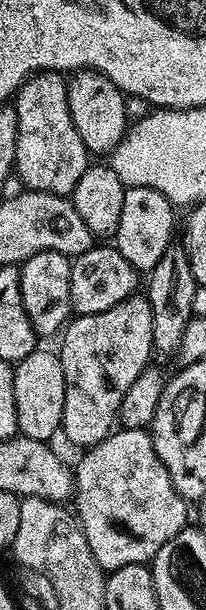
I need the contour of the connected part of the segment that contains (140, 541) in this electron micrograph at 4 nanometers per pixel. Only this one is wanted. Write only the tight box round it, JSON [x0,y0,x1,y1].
[75,426,189,573]

